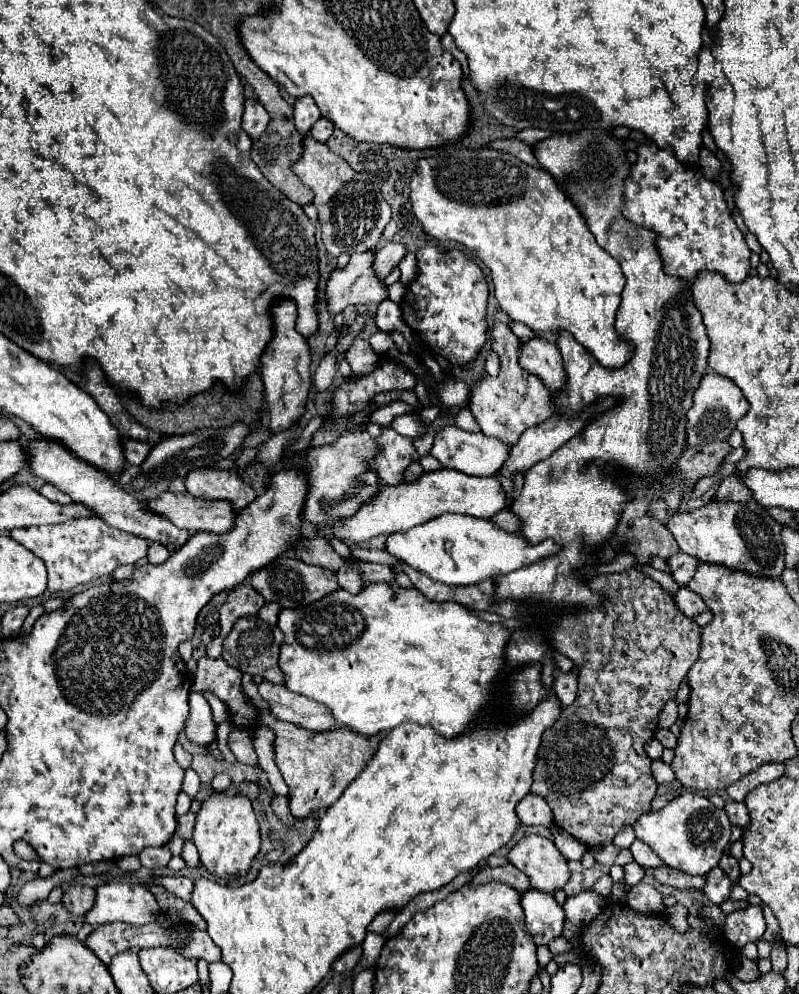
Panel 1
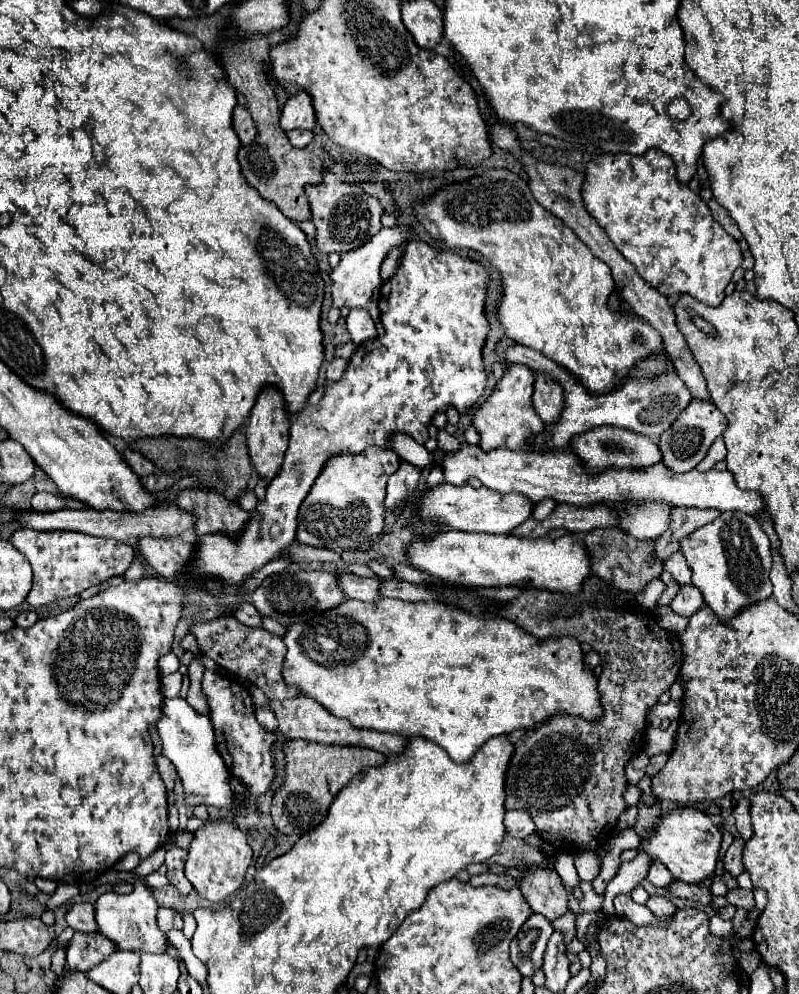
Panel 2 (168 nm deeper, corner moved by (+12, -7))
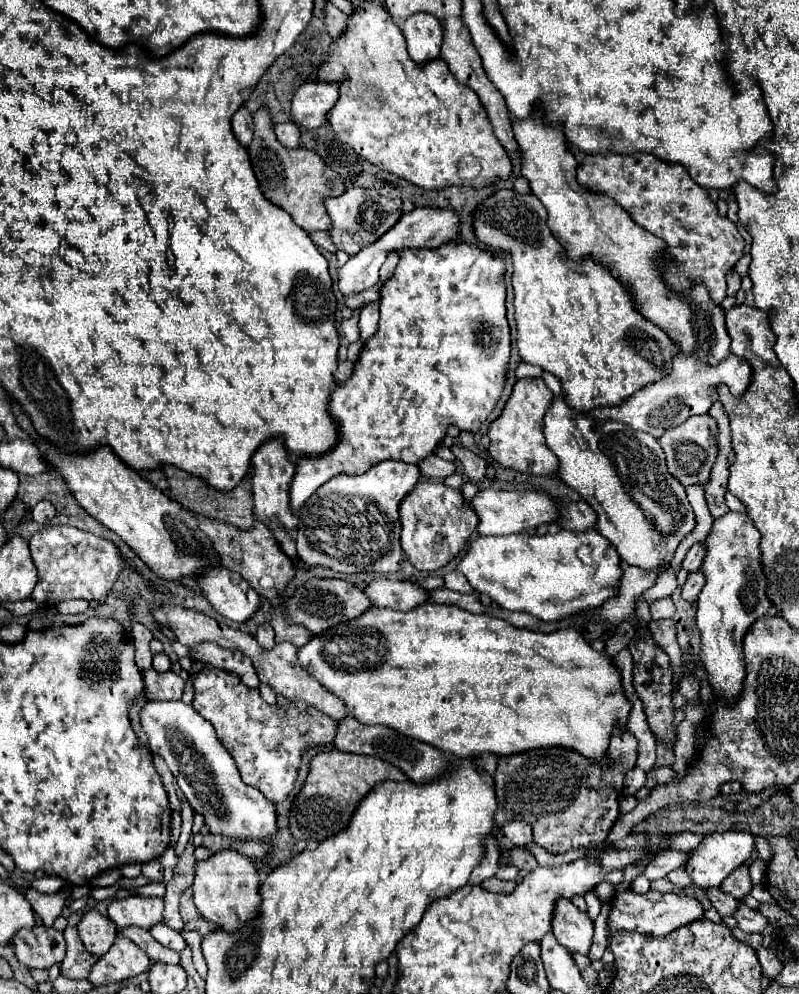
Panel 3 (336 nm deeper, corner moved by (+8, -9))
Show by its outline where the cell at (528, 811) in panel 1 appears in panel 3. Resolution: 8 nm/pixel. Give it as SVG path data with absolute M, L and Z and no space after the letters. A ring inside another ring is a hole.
M514 820L514 822L506 824L502 830L514 846L524 846L524 844L532 842L532 826L528 826L528 822L524 822L524 820Z

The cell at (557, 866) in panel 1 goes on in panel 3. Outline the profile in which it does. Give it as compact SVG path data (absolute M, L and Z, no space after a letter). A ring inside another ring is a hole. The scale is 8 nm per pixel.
M568 898L556 902L556 914L552 918L552 932L556 940L566 946L570 952L586 954L594 936L594 922L588 912L578 910Z

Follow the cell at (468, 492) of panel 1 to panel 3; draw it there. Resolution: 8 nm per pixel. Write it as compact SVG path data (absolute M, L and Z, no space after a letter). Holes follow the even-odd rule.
M484 488L470 500L470 508L478 514L478 520L480 520L478 532L480 534L492 534L492 536L518 534L518 532L536 528L544 522L554 522L558 518L554 500L542 492L518 492L518 490L508 492L508 490Z

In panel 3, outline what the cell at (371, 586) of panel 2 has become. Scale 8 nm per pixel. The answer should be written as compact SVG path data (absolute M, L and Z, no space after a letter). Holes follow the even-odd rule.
M378 578L370 580L364 588L368 594L372 606L378 608L390 608L390 610L412 610L420 602L426 602L428 592L420 586L408 582L408 580L396 580L396 578Z

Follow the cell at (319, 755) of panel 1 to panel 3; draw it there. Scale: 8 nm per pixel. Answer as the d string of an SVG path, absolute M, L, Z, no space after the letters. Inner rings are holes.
M324 750L312 756L310 770L306 776L306 782L298 796L294 798L292 810L290 810L290 832L294 838L302 840L314 840L320 842L322 838L328 838L342 828L346 828L352 812L356 810L356 802L366 796L366 792L372 790L376 782L382 780L408 780L402 770L396 766L376 758L376 756L360 756L340 750ZM316 798L318 798L318 816L316 816Z

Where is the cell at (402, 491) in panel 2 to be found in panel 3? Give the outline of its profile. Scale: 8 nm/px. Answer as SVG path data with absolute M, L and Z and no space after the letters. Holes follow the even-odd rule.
M418 482L400 504L400 522L402 522L400 542L406 558L418 570L432 572L448 564L462 550L470 534L476 530L478 516L464 502L460 490L448 488L444 484Z

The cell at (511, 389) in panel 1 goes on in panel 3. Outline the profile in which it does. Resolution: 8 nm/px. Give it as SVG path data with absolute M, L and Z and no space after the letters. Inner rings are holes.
M542 378L534 380L518 380L514 390L502 410L502 414L490 424L488 438L490 438L490 456L504 468L512 468L524 474L546 476L558 470L558 458L548 450L544 442L544 426L542 418L552 400L552 392L546 388Z

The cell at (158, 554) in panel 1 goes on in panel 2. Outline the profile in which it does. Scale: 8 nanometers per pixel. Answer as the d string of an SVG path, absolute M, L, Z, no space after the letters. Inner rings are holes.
M136 558L125 572L124 579L126 581L138 582L143 578L145 570L145 562L142 559Z

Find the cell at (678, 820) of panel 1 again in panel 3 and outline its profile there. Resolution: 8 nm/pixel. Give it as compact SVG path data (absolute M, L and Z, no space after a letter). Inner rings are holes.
M726 830L726 832L708 832L702 836L702 842L698 848L694 848L688 856L688 862L684 864L686 874L692 878L692 882L700 888L712 888L712 886L720 886L720 882L740 864L748 862L752 856L752 848L754 848L754 840L750 832L734 832L734 830Z

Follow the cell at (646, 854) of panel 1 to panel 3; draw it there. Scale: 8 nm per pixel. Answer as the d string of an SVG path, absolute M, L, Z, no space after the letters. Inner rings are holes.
M680 868L680 870L674 870L674 872L670 872L668 876L666 876L672 884L676 884L676 886L680 886L680 888L688 888L690 886L690 878L688 878L688 874L684 872L684 868Z

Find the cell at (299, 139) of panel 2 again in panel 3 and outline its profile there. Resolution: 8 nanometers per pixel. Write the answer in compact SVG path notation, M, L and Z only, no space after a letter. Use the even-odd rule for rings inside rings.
M286 122L286 124L276 124L274 126L274 132L276 132L276 138L280 140L282 146L286 148L298 148L300 146L300 130L294 122Z

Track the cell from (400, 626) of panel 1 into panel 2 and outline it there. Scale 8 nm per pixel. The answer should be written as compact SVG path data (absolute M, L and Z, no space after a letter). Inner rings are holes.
M380 598L376 604L360 602L360 600L346 600L338 608L332 608L324 614L314 616L308 622L298 622L288 628L288 634L284 636L284 642L288 644L286 664L284 664L284 680L288 684L298 686L306 696L320 702L328 712L332 712L338 718L346 718L356 728L368 728L368 730L380 730L380 732L398 732L402 736L414 738L426 738L436 744L440 744L456 762L470 760L470 756L480 748L486 740L508 734L514 730L532 730L536 724L546 722L550 716L556 714L570 714L580 716L588 722L598 722L602 716L600 706L600 694L598 694L598 678L592 668L584 666L584 652L576 638L562 636L562 638L546 638L538 640L536 636L524 632L520 626L516 626L512 620L506 620L502 616L494 614L476 614L466 612L464 608L456 608L452 604L430 600L430 602L404 602L404 600L392 600L392 598Z

